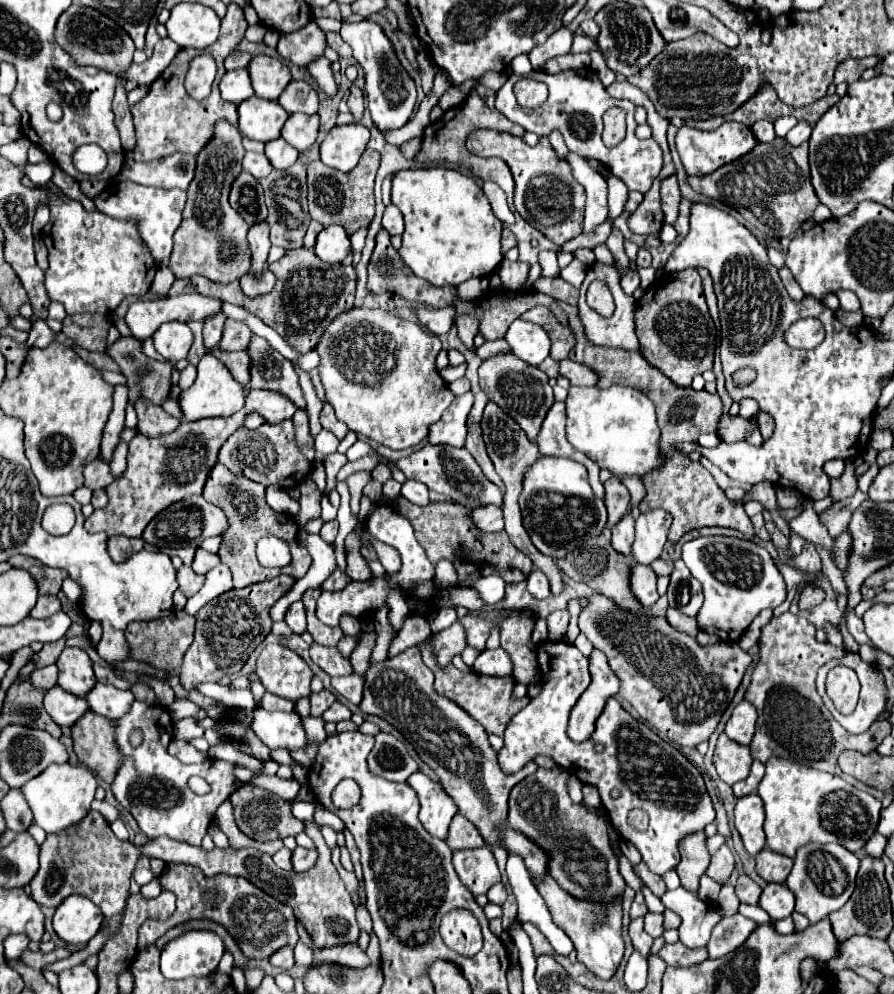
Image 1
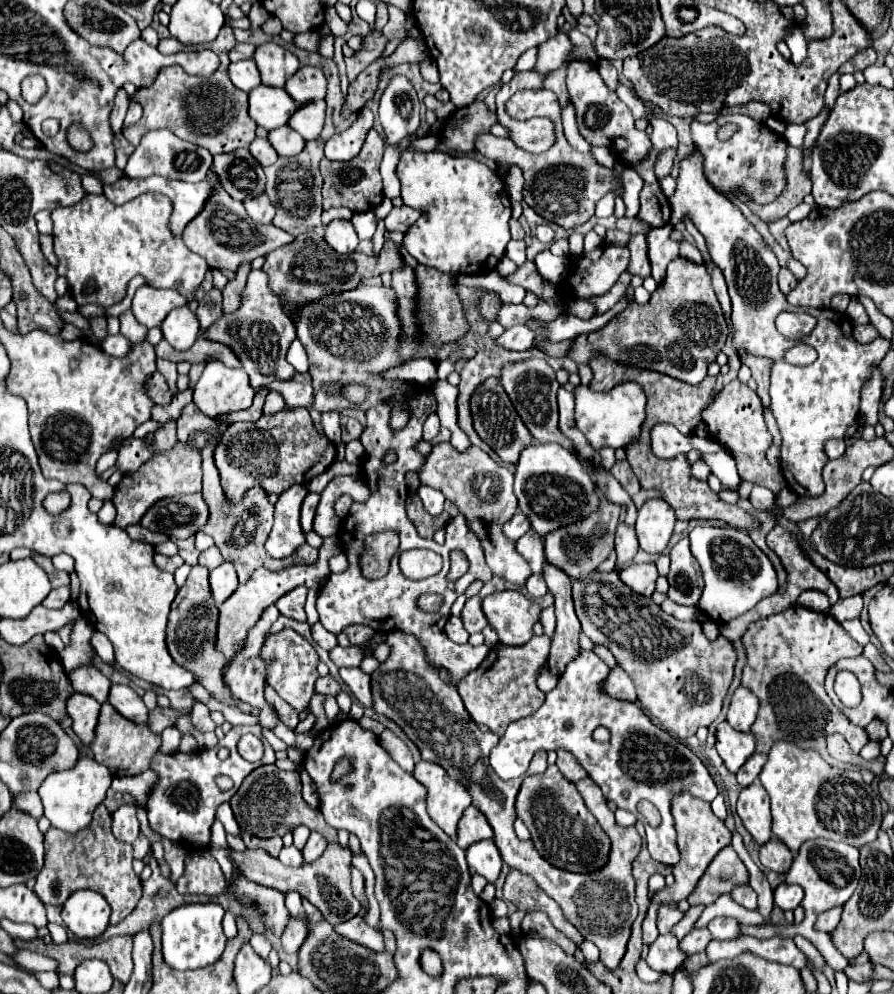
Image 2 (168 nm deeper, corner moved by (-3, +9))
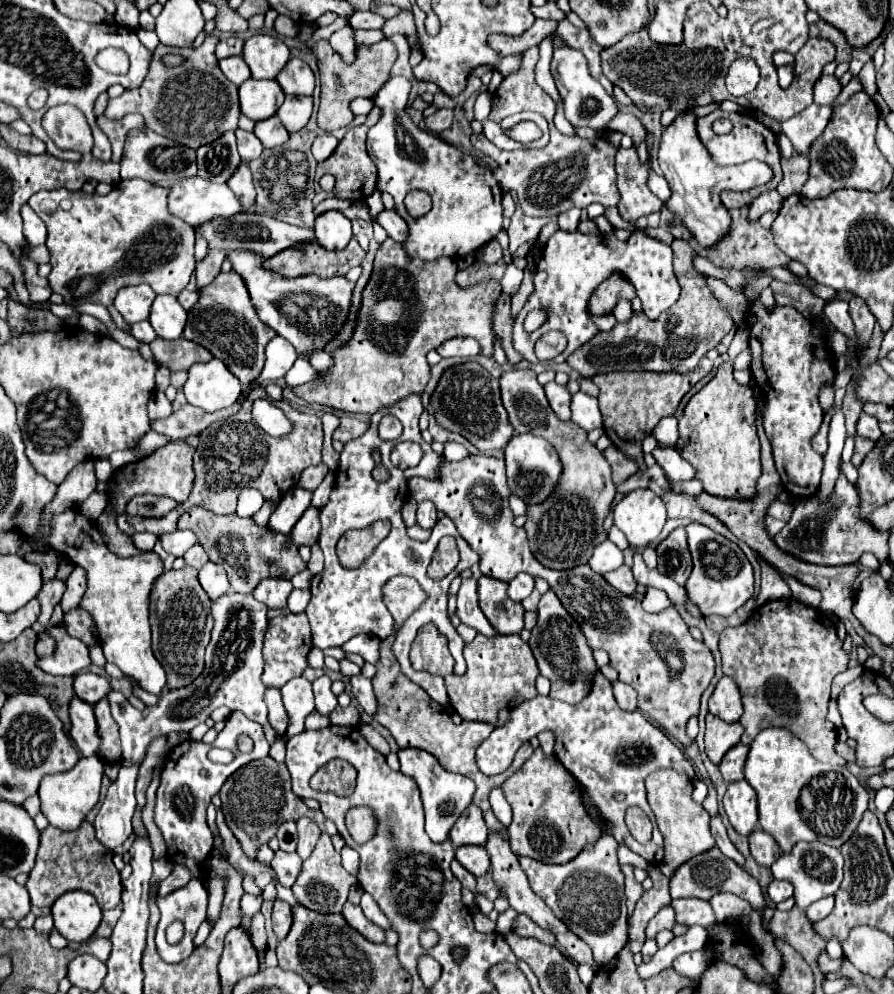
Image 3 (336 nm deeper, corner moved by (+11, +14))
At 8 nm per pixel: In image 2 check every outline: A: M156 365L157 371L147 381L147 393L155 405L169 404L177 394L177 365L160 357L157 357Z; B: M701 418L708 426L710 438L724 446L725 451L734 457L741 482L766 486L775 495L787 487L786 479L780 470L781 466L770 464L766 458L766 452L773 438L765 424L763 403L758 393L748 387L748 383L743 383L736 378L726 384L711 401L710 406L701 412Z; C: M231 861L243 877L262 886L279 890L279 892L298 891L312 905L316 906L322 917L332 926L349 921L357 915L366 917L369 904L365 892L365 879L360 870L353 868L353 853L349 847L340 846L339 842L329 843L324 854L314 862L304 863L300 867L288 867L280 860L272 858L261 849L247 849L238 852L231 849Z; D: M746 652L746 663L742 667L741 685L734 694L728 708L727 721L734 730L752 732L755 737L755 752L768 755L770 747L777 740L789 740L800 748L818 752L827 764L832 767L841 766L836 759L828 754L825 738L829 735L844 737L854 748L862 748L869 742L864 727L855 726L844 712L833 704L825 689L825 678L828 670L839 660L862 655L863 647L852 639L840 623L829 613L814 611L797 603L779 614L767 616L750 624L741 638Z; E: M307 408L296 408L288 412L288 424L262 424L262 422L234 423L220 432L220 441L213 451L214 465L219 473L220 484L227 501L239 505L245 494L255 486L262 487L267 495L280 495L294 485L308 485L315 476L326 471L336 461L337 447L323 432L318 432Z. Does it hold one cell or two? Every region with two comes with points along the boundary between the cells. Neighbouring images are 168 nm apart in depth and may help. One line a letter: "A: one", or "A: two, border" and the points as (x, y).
A: two, border (157, 371), (164, 377), (173, 394)
B: one
C: two, border (352, 866), (350, 869), (350, 885), (353, 895), (360, 904), (359, 914)
D: two, border (741, 685), (749, 689), (758, 700), (758, 710), (750, 726), (751, 731)
E: one

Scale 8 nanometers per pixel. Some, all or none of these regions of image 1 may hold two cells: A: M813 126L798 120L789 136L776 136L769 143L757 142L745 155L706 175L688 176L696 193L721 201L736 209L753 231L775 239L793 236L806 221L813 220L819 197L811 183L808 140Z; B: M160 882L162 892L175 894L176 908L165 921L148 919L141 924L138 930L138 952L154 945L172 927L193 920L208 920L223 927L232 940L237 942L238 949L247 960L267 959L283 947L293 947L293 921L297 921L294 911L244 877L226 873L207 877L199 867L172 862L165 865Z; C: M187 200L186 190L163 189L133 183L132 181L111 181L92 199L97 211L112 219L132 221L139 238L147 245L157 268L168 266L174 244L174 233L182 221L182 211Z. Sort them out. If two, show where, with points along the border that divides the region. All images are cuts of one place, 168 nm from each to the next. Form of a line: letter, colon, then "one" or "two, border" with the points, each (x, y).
A: two, border (784, 138), (795, 146), (806, 141)
B: one
C: one

